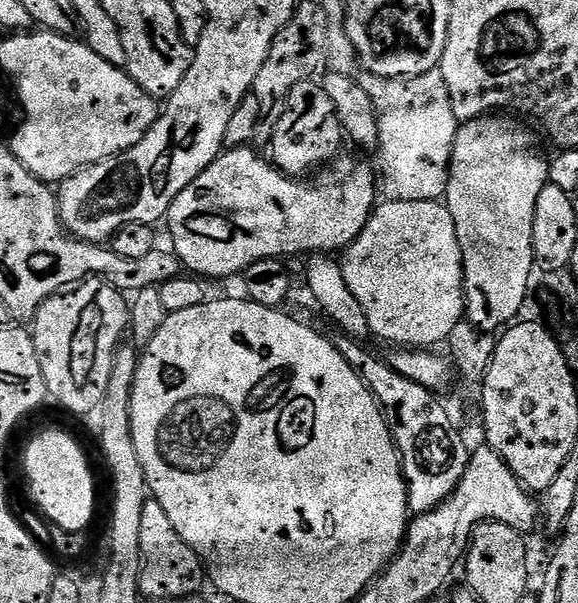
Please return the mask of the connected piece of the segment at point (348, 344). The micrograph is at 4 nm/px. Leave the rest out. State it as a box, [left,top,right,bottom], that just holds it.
[331,333,471,516]

